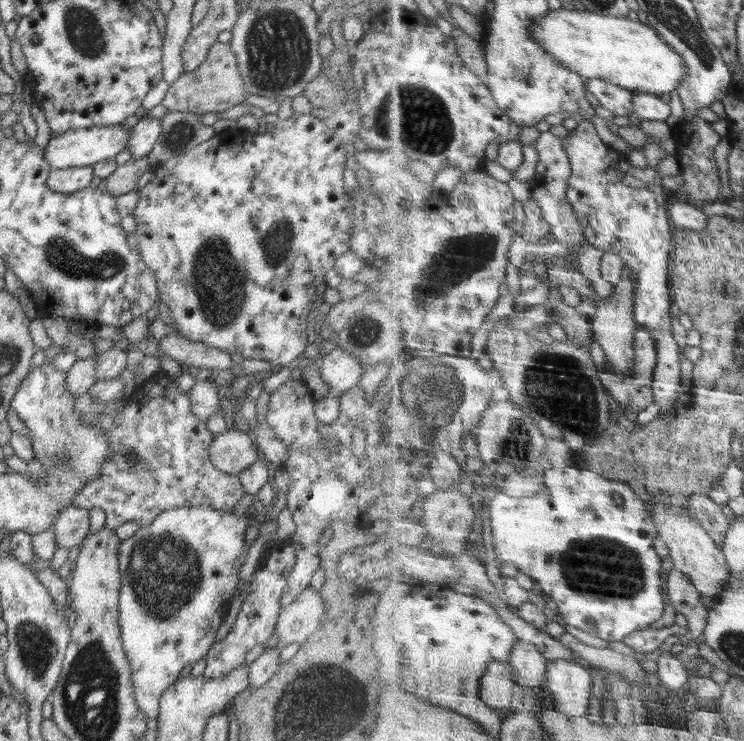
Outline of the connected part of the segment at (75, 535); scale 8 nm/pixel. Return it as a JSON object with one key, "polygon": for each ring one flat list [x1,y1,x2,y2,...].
{"polygon":[[68,506,57,513,52,529,57,546,70,550,83,544,90,532,89,512,76,506]]}

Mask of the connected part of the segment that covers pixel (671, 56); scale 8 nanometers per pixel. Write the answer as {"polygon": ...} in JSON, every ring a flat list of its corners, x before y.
{"polygon":[[555,10,550,16,540,18,534,23,534,37,545,50,553,54,564,66,579,72,587,81,601,78,629,88,634,92,642,91,650,94,663,95,678,92,680,83,689,75,685,58,651,26,640,20,628,17,606,16,604,13,579,10]]}

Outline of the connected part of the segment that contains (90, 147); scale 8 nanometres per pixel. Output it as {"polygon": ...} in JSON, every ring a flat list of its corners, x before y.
{"polygon":[[121,124,108,127,90,127,89,129,68,129,62,134,50,137,46,147,43,148,44,158,52,169,68,167,87,167,100,162,102,159,115,158,124,148,131,135,131,129]]}

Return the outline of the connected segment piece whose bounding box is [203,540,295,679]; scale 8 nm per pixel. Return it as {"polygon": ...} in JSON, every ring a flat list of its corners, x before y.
{"polygon":[[290,540,267,546,260,558,258,570,250,584,250,594,242,602,242,606,234,626,225,639,213,644,206,656,206,668,203,676,207,679,219,679,226,676,232,669,244,663,249,650,258,644,264,644,274,632,276,621,281,613,280,597,287,586,287,579,295,563,295,550]]}

